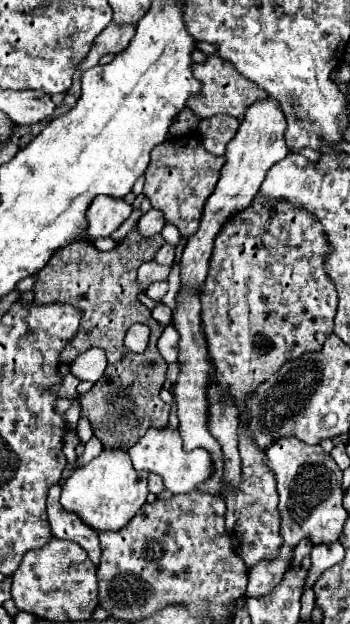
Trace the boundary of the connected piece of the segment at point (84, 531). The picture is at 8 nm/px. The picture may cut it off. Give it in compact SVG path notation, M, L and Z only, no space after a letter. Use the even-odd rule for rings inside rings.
M54 484L48 492L48 520L50 520L50 528L52 534L56 538L64 538L64 540L72 540L78 542L84 550L88 550L88 556L94 564L98 564L100 560L100 544L98 544L98 534L96 530L92 530L90 526L86 526L80 516L76 516L74 512L68 512L60 506L58 502L60 498L60 486Z

